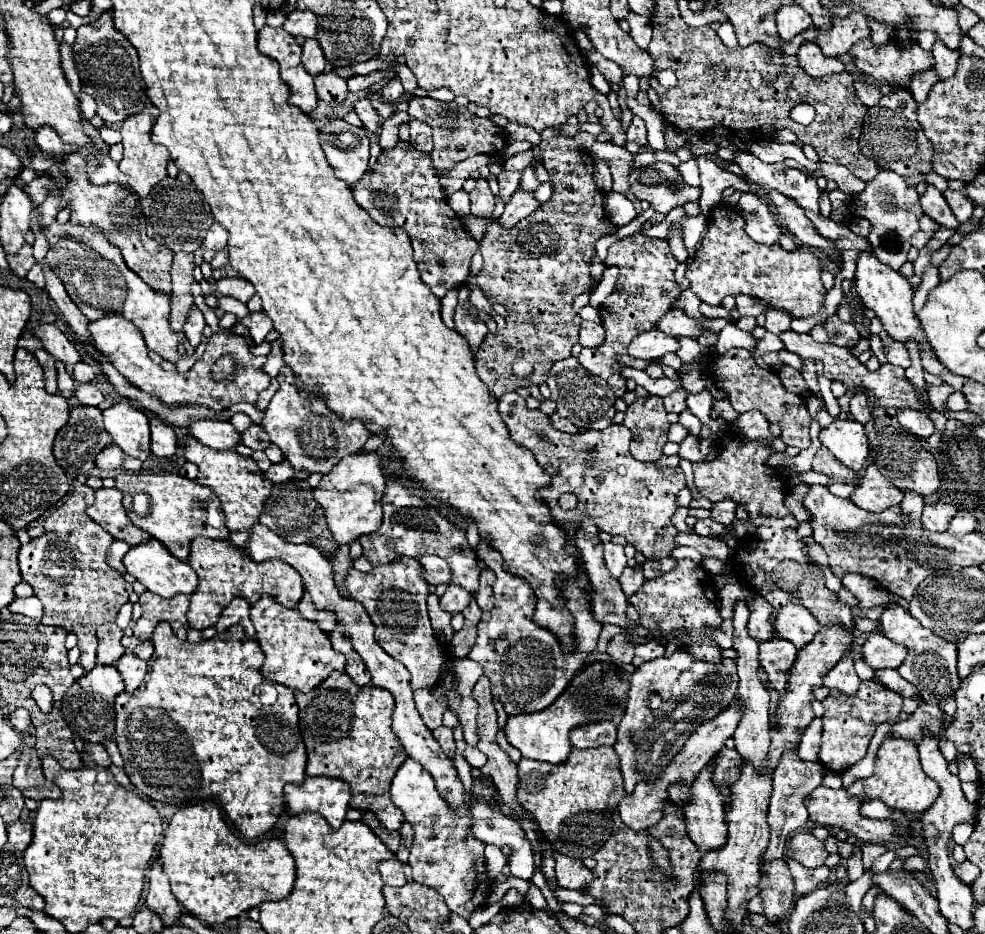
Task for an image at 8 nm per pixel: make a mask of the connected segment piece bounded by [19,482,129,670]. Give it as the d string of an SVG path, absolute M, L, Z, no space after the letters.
M75 482L67 500L45 518L45 534L31 538L29 544L19 548L21 576L33 586L35 596L43 602L45 616L41 622L77 634L81 648L79 664L85 670L91 670L97 664L97 626L115 622L119 608L129 598L123 576L105 562L105 554L113 542L111 534L85 514L91 502L95 502L95 490Z

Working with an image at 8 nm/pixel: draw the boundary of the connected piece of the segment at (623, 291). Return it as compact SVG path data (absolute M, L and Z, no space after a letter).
M637 233L613 244L609 248L605 264L619 268L619 278L617 278L615 290L599 308L603 328L605 328L605 342L603 342L603 346L599 346L599 350L583 348L579 354L579 362L591 374L605 378L607 384L611 386L611 390L615 392L615 396L623 396L625 380L621 378L619 364L633 366L639 370L645 370L645 366L649 364L649 362L631 358L627 354L627 346L629 346L631 338L639 336L645 330L651 330L655 326L655 322L671 308L673 300L681 294L675 284L675 278L673 278L673 272L679 262L671 254L666 240L649 238Z

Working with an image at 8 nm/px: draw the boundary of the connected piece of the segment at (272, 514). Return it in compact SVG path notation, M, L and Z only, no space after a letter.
M287 480L281 484L273 484L271 496L267 498L263 506L263 526L269 530L275 530L277 534L283 534L289 542L313 542L317 538L333 540L331 530L325 522L325 510L313 496L315 488L309 486L307 480Z

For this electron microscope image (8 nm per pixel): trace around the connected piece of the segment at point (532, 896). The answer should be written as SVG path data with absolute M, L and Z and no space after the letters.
M535 884L529 886L529 892L525 894L525 900L527 900L533 908L537 908L537 910L551 910L549 904L547 904L547 900L545 900L545 896L543 896L543 892L541 892Z

